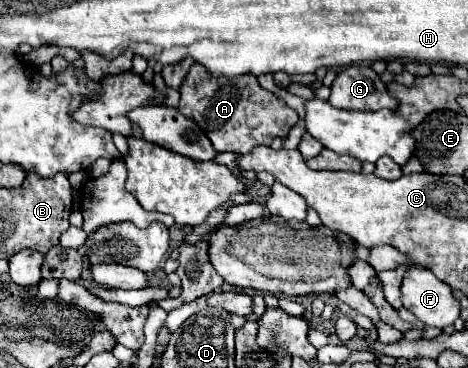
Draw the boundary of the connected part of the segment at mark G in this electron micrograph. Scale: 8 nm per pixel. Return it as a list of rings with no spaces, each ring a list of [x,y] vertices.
[[[348,66],[344,68],[334,84],[332,84],[330,104],[344,110],[396,110],[398,100],[388,96],[386,84],[380,80],[380,76],[368,66]]]

